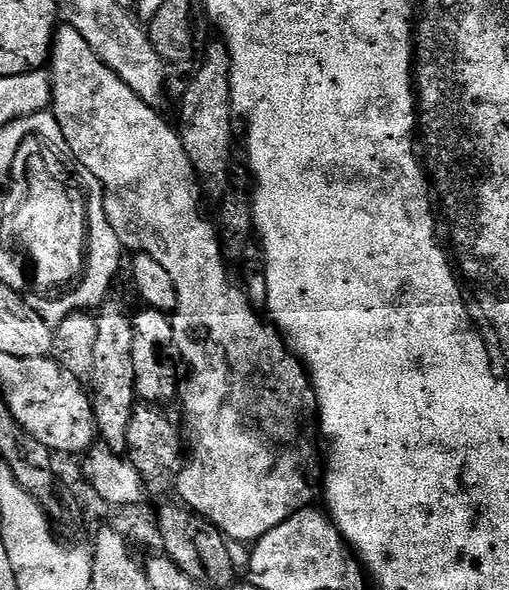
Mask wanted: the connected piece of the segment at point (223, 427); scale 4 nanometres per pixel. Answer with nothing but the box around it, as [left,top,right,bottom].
[48,25,316,545]

